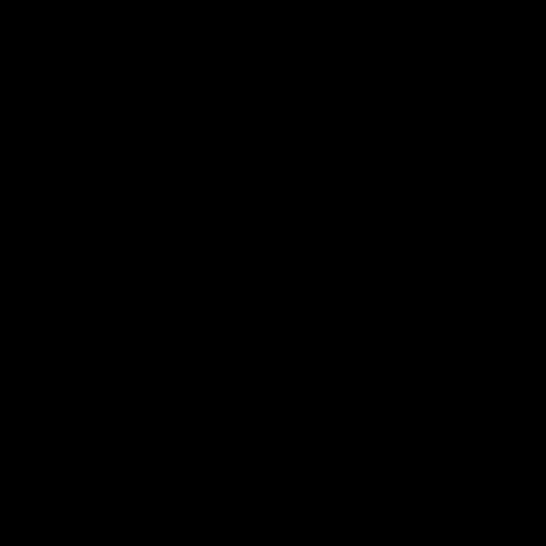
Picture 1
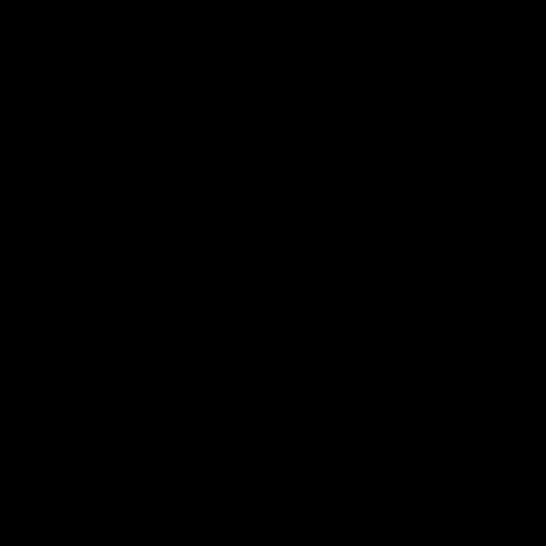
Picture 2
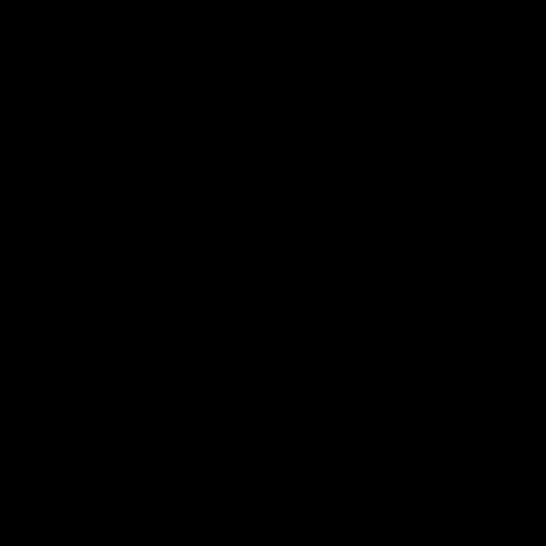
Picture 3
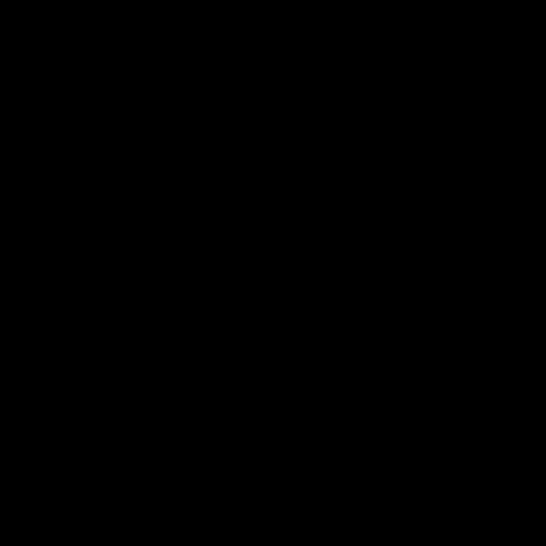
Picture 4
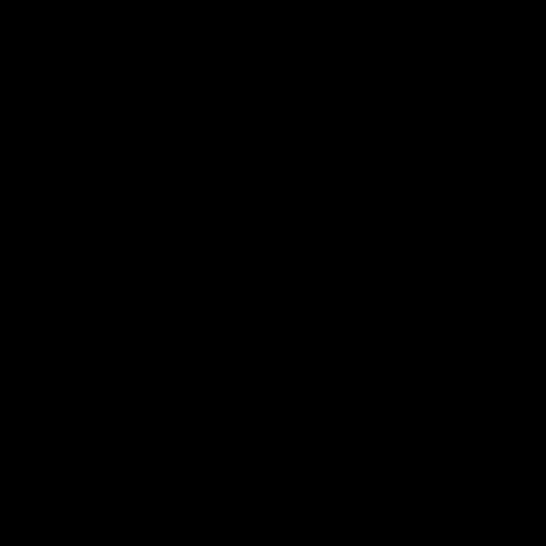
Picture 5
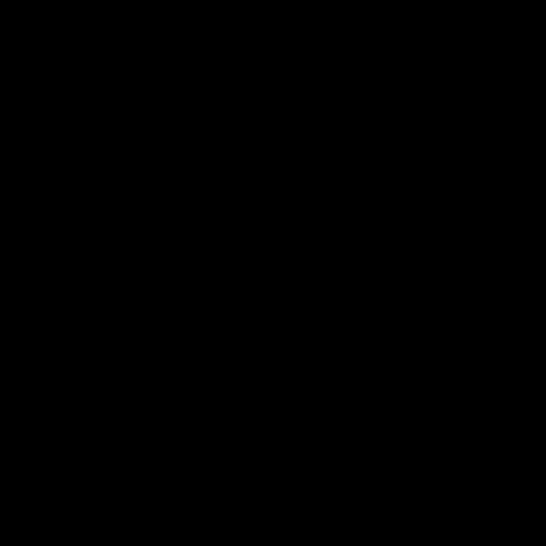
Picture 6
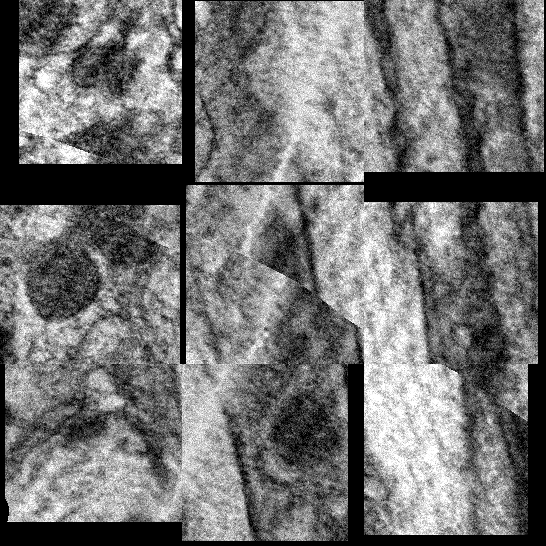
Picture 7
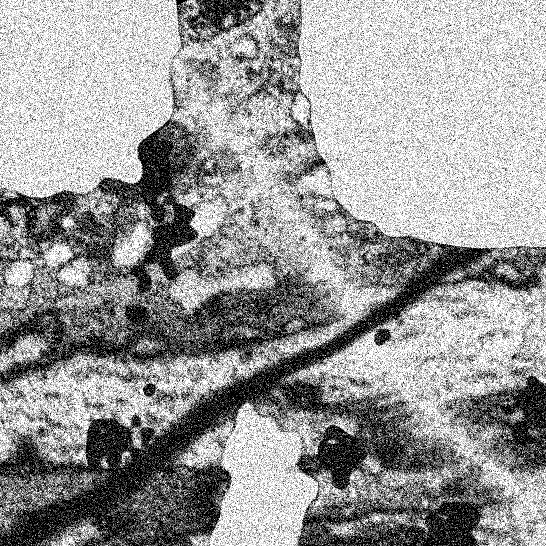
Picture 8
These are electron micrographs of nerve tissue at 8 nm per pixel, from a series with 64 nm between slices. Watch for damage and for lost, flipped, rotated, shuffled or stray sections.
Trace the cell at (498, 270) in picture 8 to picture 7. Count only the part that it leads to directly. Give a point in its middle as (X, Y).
(371, 488)

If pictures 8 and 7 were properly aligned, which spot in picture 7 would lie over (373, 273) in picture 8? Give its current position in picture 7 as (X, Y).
(296, 363)

